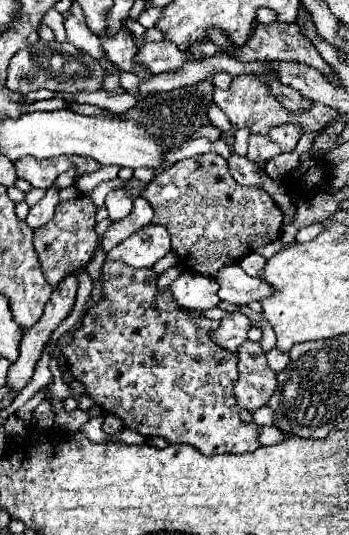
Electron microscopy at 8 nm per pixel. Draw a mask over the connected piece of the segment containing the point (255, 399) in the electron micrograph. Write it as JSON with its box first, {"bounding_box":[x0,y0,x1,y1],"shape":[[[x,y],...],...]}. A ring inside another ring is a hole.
{"bounding_box":[234,341,276,411],"shape":[[[244,341],[238,347],[238,383],[234,387],[236,401],[248,411],[266,405],[276,389],[276,373],[268,367],[260,343]]]}

